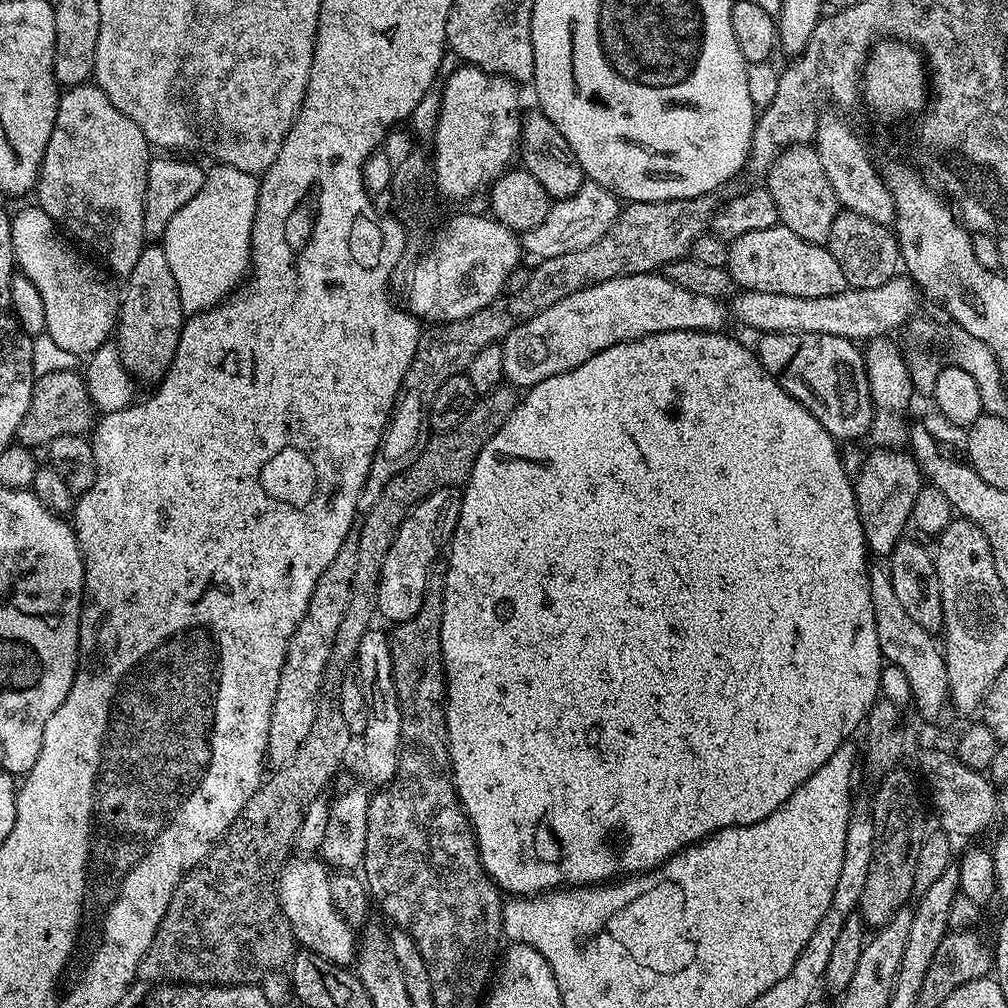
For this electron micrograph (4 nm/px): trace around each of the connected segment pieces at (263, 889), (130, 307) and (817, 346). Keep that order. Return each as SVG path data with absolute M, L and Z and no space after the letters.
M325 699L298 754L294 754L288 764L275 769L261 783L250 802L246 802L240 817L216 843L211 854L193 868L174 890L170 906L166 906L166 914L154 934L154 942L150 942L150 950L146 950L140 963L138 976L141 981L144 979L148 986L254 984L263 980L267 972L283 969L291 961L294 955L294 937L290 922L280 908L278 873L293 851L302 818L306 818L306 810L310 810L314 801L325 795L324 787L339 770L351 744L354 744L354 738L346 721L342 719L339 703L335 699Z
M145 246L138 262L134 265L134 270L126 278L125 284L128 285L122 288L120 315L114 333L114 343L120 350L122 362L137 381L159 382L164 379L165 372L172 365L186 319L182 298L178 298L178 282L174 282L174 273L170 270L170 261L166 258L163 247Z
M766 332L759 337L760 340L757 344L754 344L754 351L757 356L760 357L760 365L767 370L775 378L780 381L780 385L786 390L786 394L790 394L798 401L802 406L806 406L806 410L810 410L814 414L814 418L818 418L818 422L822 422L824 429L833 436L837 442L844 442L844 440L856 440L859 436L862 438L867 437L871 430L872 424L872 411L873 403L871 400L871 390L868 385L867 370L865 368L864 355L858 347L857 341L847 340L842 338L838 334L790 334L789 332Z

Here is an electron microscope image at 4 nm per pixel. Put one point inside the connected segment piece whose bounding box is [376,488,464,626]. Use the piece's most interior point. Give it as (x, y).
(403, 583)

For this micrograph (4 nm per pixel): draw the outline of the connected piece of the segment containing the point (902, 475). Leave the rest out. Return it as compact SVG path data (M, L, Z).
M873 447L871 451L869 456L863 457L854 482L856 505L869 553L873 557L888 558L897 544L905 539L904 527L907 529L912 519L914 498L918 498L922 477L911 451L885 447Z

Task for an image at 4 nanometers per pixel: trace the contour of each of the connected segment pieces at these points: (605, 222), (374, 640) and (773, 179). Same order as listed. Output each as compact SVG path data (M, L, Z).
M585 182L576 193L551 205L534 230L526 230L520 236L520 247L525 253L536 256L537 261L558 258L558 254L570 254L594 246L614 226L622 211L621 201L601 184Z
M370 630L356 651L355 667L360 673L360 685L366 694L368 721L362 737L364 743L364 776L367 783L387 786L396 777L402 742L402 714L392 673L392 641L389 633Z
M793 144L785 148L768 167L766 187L770 198L774 198L774 206L778 206L780 223L806 242L827 245L830 228L834 226L834 218L841 206L812 144Z

